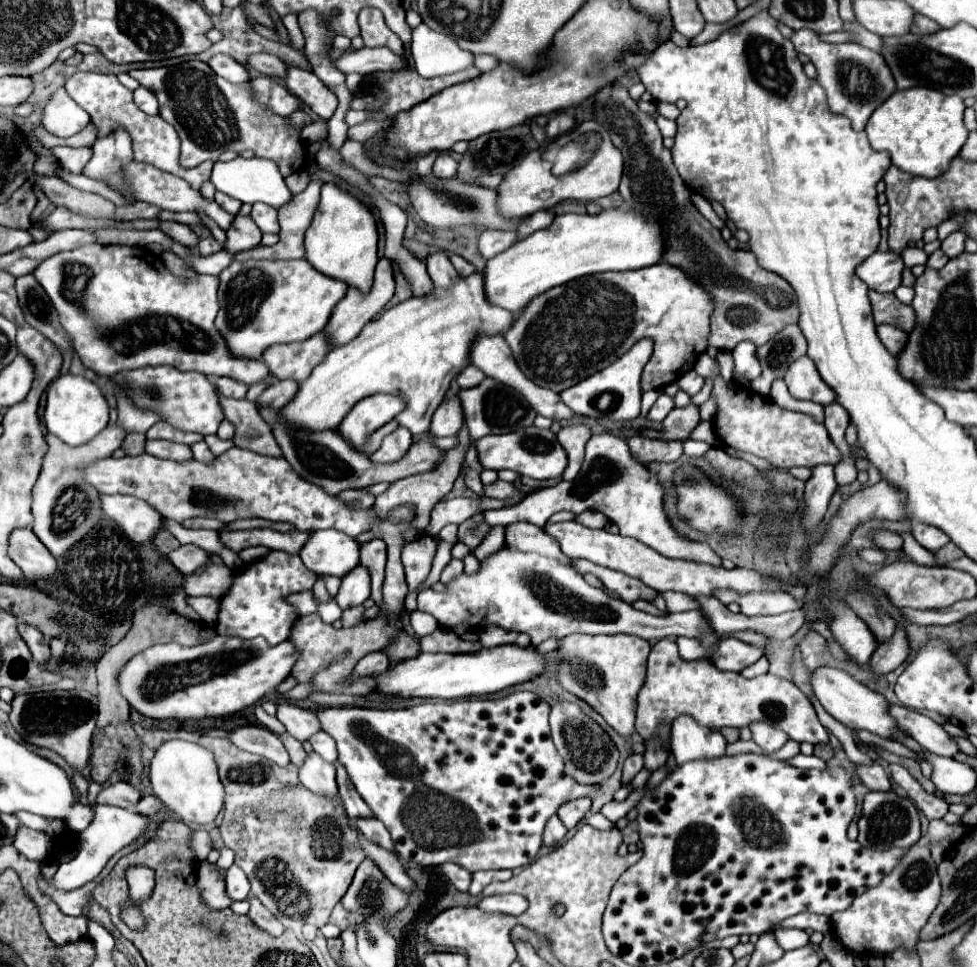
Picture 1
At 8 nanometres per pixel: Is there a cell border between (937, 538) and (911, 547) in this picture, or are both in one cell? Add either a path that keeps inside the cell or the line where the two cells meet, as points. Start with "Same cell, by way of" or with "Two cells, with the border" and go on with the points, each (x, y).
Two cells, with the border (912, 534), (912, 536), (917, 540), (917, 543), (920, 543), (925, 549), (934, 552)

